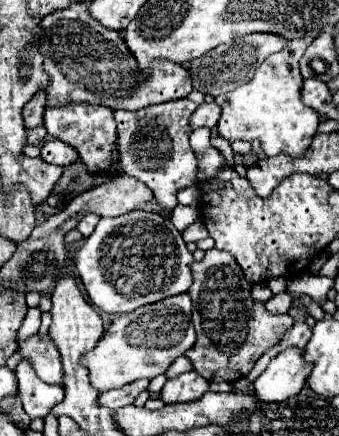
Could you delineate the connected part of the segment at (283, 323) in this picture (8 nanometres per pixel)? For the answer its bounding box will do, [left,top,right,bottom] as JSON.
[186,249,294,381]

